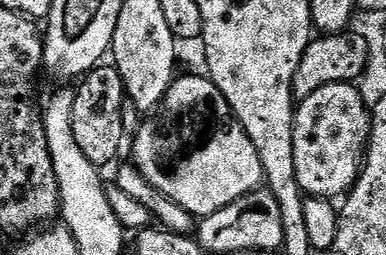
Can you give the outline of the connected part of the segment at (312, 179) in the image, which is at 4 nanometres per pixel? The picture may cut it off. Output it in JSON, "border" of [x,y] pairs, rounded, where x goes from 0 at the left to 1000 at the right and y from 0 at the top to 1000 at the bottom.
{"border":[[[920,325],[834,337],[834,353],[813,353],[803,384],[775,396],[762,478],[762,682],[790,773],[873,776],[909,753],[933,702],[956,545],[959,424],[943,408]]]}

